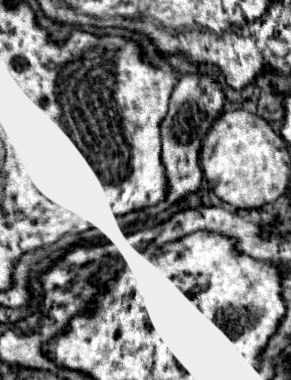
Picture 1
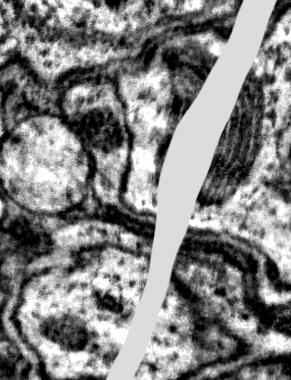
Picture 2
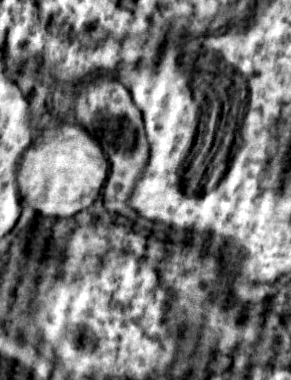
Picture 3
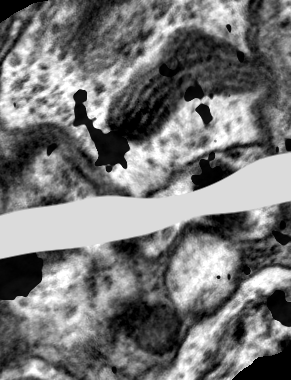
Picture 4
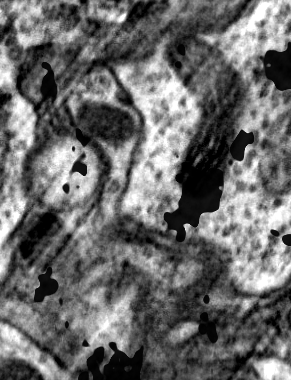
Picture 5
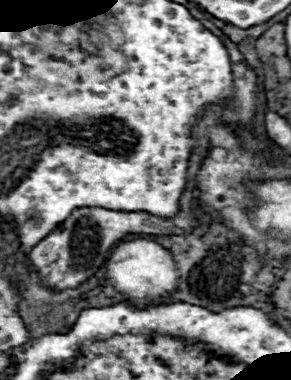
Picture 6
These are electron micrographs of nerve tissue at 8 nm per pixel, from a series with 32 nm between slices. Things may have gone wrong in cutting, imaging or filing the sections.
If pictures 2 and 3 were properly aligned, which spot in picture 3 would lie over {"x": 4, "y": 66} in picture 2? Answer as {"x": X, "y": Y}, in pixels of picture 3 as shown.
{"x": 22, "y": 73}

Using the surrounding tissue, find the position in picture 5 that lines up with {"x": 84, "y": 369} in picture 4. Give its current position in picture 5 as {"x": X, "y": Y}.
{"x": 27, "y": 324}

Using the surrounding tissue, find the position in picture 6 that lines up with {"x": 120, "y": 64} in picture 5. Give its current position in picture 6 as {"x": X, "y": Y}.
{"x": 26, "y": 237}

